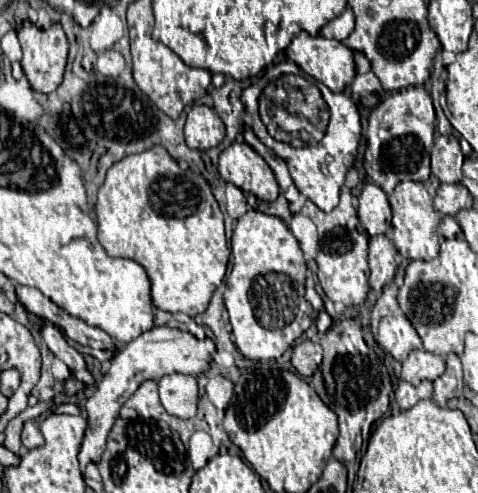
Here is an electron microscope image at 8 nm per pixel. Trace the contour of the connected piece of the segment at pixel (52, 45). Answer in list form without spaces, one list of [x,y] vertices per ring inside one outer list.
[[[25,22],[23,28],[17,32],[21,48],[23,48],[23,72],[31,84],[33,90],[49,94],[51,90],[55,90],[61,82],[63,82],[63,72],[65,72],[65,64],[67,64],[67,38],[61,30],[59,24],[51,24],[51,28],[47,30],[39,30],[33,24]]]

